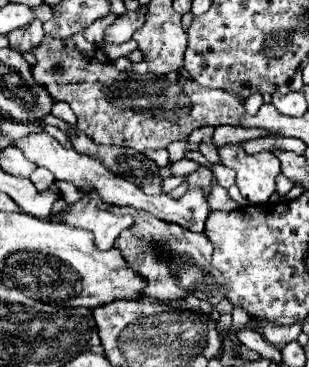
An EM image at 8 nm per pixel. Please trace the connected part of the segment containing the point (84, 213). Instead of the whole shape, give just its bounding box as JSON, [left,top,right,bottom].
[61,192,133,250]

